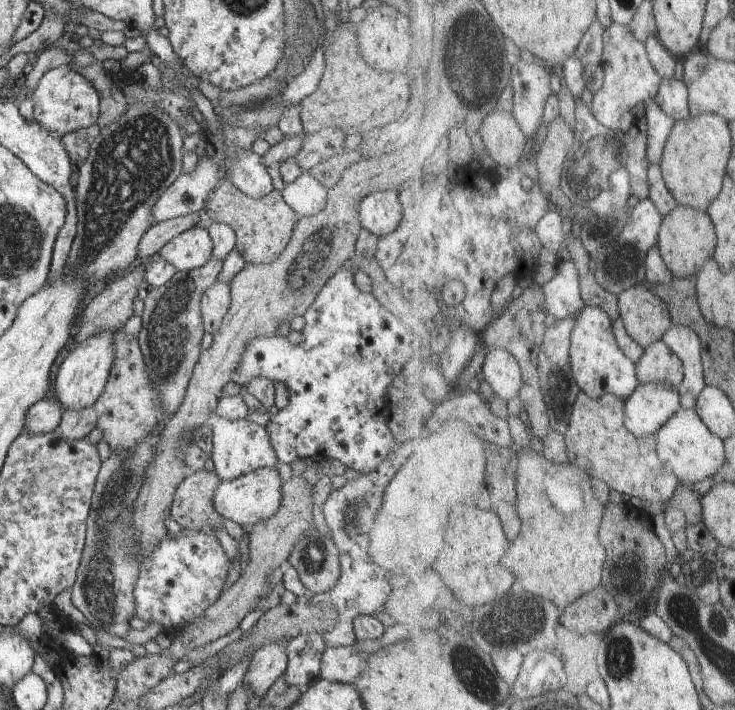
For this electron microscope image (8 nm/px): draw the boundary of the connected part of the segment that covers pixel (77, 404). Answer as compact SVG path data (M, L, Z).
M98 332L84 342L80 342L78 346L72 347L68 357L62 362L54 382L56 398L63 409L86 410L93 407L100 398L114 360L113 334L113 332Z

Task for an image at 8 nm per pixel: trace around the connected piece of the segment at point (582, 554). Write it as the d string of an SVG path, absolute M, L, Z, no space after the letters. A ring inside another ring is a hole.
M524 448L521 453L520 514L524 518L524 532L516 540L514 548L506 556L506 566L518 574L526 593L539 595L552 600L556 605L570 606L579 598L596 590L604 584L608 550L602 544L600 530L606 520L606 505L594 492L593 473L585 468L570 464L552 462L545 453L536 452L534 448Z

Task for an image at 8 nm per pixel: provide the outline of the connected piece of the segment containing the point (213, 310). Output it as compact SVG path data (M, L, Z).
M216 281L204 291L201 298L201 314L205 332L214 334L230 308L230 284Z

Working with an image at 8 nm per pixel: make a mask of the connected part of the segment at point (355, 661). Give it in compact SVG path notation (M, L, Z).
M350 646L328 647L323 652L319 677L333 683L352 683L356 677L361 676L367 657Z

